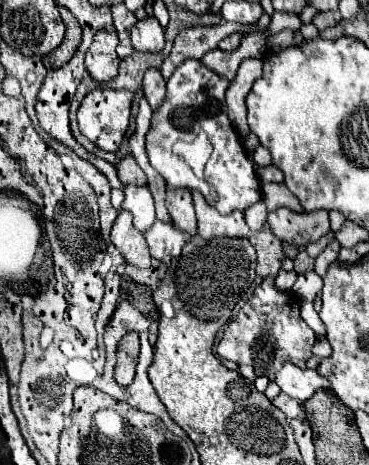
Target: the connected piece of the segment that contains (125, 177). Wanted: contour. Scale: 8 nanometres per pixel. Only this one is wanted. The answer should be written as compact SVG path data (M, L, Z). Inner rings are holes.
M126 155L124 159L120 159L116 163L116 169L118 169L118 177L124 185L146 185L146 175L144 171L140 169L140 165L136 163L136 159L132 155Z

